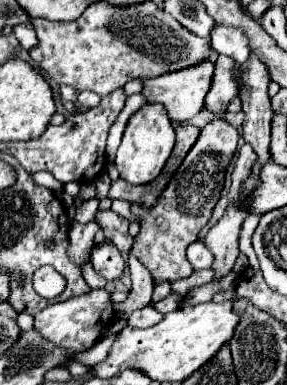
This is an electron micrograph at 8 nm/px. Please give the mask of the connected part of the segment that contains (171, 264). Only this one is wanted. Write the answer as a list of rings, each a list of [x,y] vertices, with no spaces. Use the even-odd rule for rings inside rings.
[[[219,54],[215,62],[213,84],[209,94],[205,96],[205,106],[215,114],[215,118],[201,128],[197,142],[191,146],[183,164],[171,176],[157,204],[151,208],[143,208],[141,204],[131,204],[131,212],[137,216],[141,224],[131,254],[151,272],[155,282],[163,282],[163,280],[175,282],[191,276],[193,268],[185,258],[185,250],[191,242],[197,240],[201,228],[207,226],[213,208],[221,196],[225,170],[233,160],[237,148],[237,128],[223,118],[229,102],[237,96],[237,84],[233,82],[231,72],[233,72],[233,60],[229,56]]]

